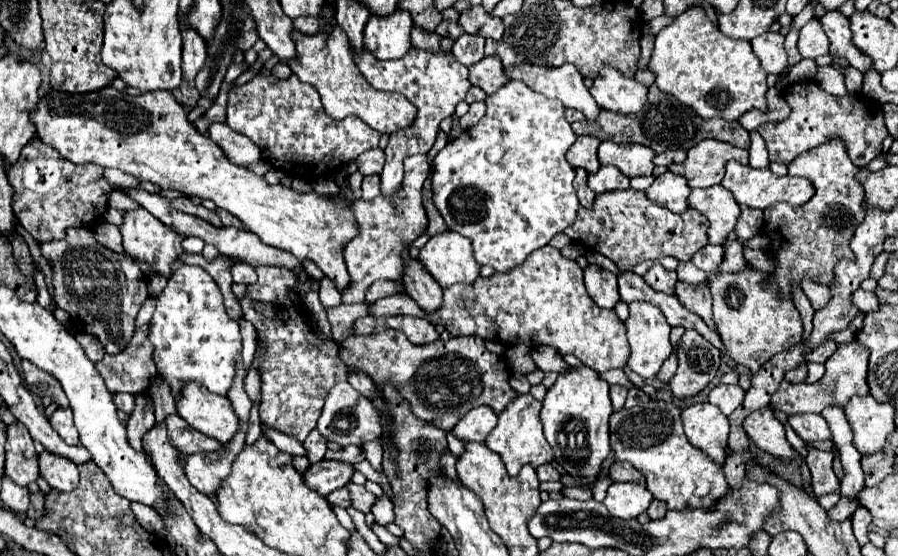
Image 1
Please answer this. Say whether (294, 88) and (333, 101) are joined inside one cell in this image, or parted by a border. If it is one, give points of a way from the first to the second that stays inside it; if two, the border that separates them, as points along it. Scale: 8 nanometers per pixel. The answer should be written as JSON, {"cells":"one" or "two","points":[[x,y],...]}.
{"cells":"two","points":[[293,72],[300,81],[309,83],[312,87],[315,87],[315,90],[318,90],[324,111],[332,119],[341,120]]}

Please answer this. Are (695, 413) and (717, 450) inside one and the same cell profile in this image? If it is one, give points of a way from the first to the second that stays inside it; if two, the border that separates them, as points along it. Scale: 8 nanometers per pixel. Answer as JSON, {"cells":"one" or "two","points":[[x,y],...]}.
{"cells":"one","points":[[713,444]]}

